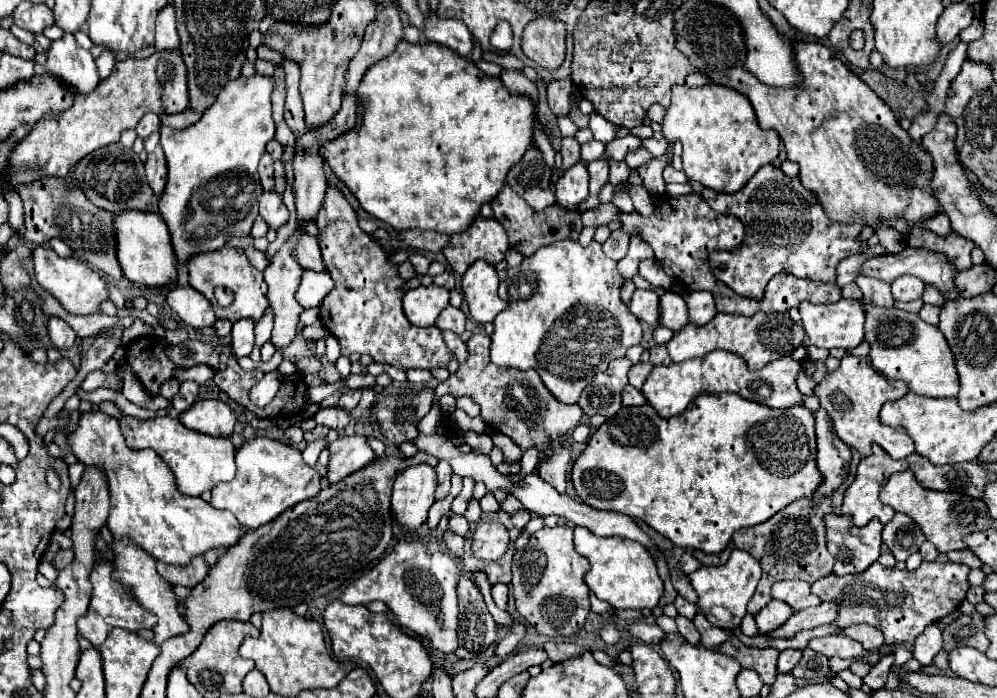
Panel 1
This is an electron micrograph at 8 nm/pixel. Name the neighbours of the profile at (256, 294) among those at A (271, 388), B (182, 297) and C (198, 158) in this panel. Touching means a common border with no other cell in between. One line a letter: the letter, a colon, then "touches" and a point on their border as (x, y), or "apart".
A: apart
B: touches (205, 298)
C: touches (204, 252)

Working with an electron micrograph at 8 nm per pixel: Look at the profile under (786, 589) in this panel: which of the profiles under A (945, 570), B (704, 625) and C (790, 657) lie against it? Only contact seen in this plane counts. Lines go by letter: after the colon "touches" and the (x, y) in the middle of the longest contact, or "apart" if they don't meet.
A: touches (815, 594)
B: apart
C: apart

